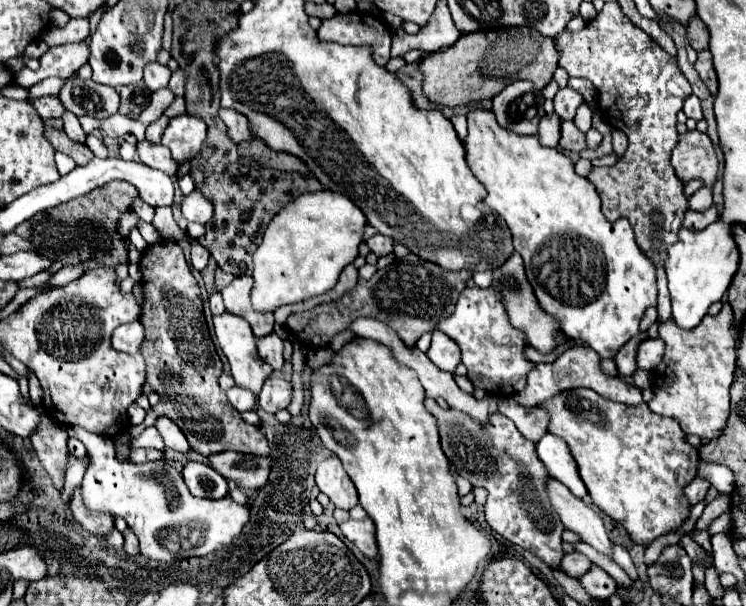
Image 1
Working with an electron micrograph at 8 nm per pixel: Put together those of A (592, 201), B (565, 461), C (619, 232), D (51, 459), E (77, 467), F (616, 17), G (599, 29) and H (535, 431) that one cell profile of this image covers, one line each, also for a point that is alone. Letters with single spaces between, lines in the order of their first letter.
A C
B
D
E
F G
H

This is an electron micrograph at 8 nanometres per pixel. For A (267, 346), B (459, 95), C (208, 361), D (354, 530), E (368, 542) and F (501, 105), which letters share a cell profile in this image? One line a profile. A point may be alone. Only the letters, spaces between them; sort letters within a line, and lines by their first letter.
A
B
C
D E
F

